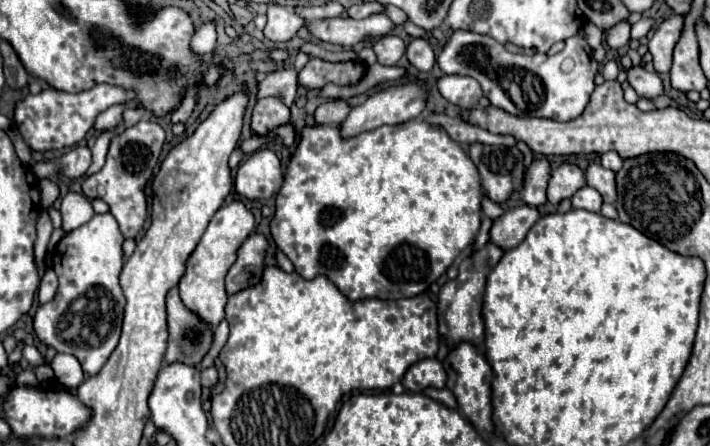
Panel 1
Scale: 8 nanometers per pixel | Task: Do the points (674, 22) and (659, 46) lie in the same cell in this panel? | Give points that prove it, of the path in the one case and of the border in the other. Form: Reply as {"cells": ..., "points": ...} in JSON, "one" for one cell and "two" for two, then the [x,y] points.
{"cells":"one","points":[[659,36]]}

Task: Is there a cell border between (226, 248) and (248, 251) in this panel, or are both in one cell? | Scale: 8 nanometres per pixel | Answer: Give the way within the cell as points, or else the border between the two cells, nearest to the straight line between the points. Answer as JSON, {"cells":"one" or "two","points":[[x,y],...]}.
{"cells":"two","points":[[226,276],[229,266],[233,265],[233,260],[236,258],[237,246],[240,246],[241,242],[245,241],[245,238],[248,238],[255,232]]}

